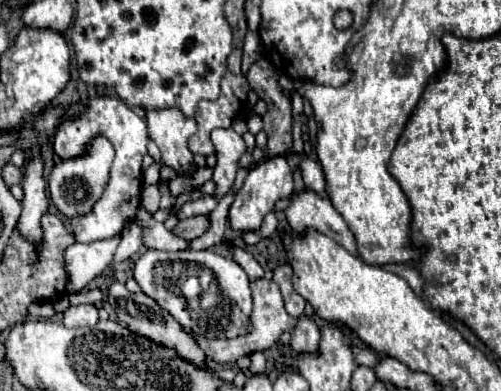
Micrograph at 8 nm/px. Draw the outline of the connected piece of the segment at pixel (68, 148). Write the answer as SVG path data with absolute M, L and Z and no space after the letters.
M93 97L93 99L87 99L85 103L87 103L87 109L77 119L61 125L61 129L53 141L53 151L61 159L77 157L77 155L85 153L85 147L89 145L91 137L95 137L97 133L103 133L115 145L115 161L111 167L111 179L109 179L109 187L105 189L103 197L95 203L91 213L69 219L77 241L89 243L89 241L97 241L97 239L111 239L115 233L123 231L123 227L135 219L135 213L141 205L141 187L143 187L141 161L147 155L149 133L147 133L145 119L139 117L121 99Z

